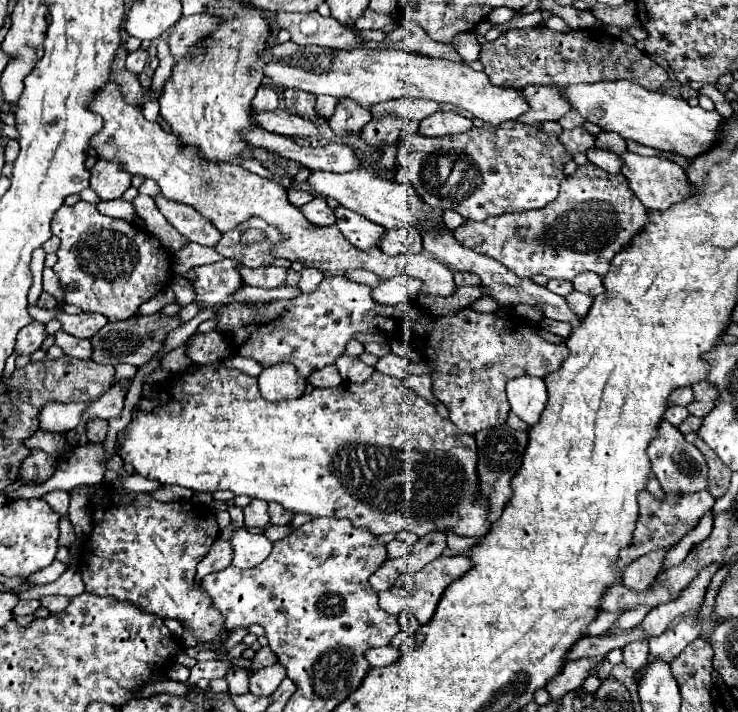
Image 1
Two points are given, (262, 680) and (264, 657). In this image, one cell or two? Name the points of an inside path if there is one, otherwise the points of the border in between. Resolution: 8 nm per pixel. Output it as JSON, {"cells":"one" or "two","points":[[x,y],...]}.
{"cells":"two","points":[[252,672],[257,672],[258,670],[262,670],[262,668],[267,668],[268,666],[271,666],[272,664],[275,664],[278,661]]}

